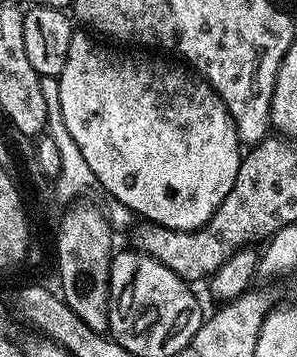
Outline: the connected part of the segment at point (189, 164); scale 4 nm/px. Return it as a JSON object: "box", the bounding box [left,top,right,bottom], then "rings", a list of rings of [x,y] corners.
{"box":[56,32,243,229],"rings":[[[71,32],[70,42],[64,59],[64,67],[56,78],[58,84],[58,105],[62,108],[61,124],[66,126],[68,134],[76,141],[77,155],[84,157],[84,162],[93,173],[93,180],[103,185],[119,202],[119,206],[130,210],[131,214],[140,216],[146,221],[155,221],[169,229],[199,229],[207,219],[214,214],[220,203],[236,183],[238,165],[242,162],[243,154],[238,153],[240,138],[234,119],[226,109],[225,101],[210,87],[205,80],[197,81],[182,65],[122,65],[118,57],[113,57],[98,41],[93,41],[86,33]]]}

